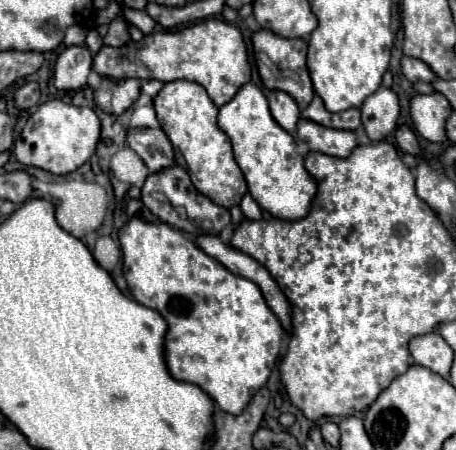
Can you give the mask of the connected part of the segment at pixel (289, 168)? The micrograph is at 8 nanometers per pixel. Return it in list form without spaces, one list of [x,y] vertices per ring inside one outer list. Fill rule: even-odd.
[[[245,83],[227,105],[219,107],[219,127],[231,139],[235,161],[259,207],[277,219],[295,221],[305,217],[315,195],[315,181],[305,171],[303,157],[295,151],[293,137],[271,117],[263,91],[253,83]]]

